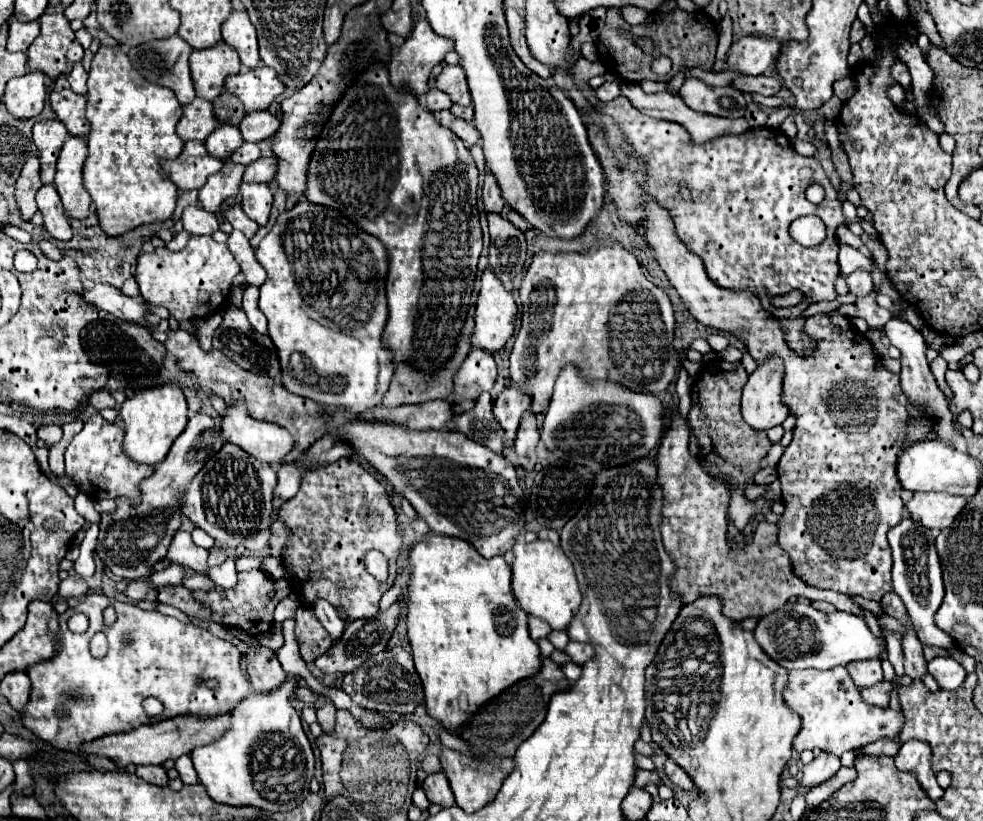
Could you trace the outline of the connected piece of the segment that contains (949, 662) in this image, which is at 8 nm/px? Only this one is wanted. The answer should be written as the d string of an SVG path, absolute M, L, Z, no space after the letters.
M935 658L927 666L929 666L929 674L937 680L937 684L943 690L957 690L965 682L967 672L953 658Z

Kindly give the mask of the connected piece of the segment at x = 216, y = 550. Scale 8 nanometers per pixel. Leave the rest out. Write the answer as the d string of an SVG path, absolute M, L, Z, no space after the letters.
M213 546L211 550L209 550L209 560L207 560L207 570L203 572L203 574L209 574L209 570L213 568L213 566L219 566L223 562L223 548L221 546Z

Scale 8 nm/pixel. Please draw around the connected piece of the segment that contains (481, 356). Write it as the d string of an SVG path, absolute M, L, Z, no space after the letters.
M473 348L467 360L461 364L455 374L455 412L467 412L475 406L475 400L481 392L489 392L497 378L495 356L483 348Z

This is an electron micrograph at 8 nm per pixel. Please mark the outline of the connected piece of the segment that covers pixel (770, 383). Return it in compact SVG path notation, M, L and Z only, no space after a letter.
M775 354L763 360L755 372L749 374L743 388L741 414L755 430L769 430L781 424L789 414L789 406L781 400L783 368L783 360Z

